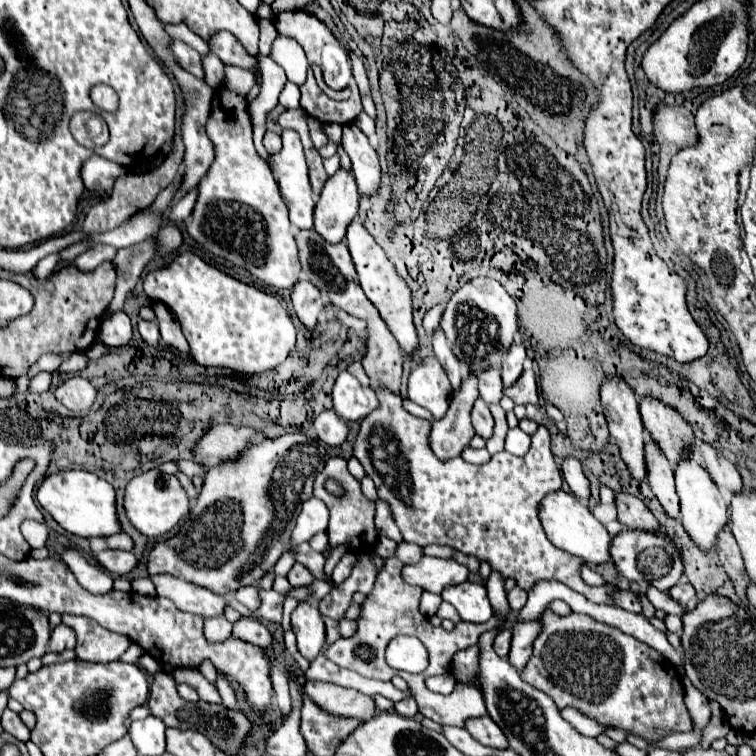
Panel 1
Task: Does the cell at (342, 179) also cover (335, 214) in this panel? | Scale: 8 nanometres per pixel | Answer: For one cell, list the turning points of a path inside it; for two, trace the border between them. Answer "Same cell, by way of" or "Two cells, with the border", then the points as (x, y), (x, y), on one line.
Same cell, by way of (339, 197)

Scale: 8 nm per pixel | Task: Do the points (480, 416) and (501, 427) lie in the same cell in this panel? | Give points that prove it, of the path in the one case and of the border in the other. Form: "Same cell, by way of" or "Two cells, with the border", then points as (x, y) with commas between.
Two cells, with the border (486, 440), (488, 440), (492, 436), (494, 429), (494, 418), (492, 416), (492, 413), (490, 412), (490, 405)

